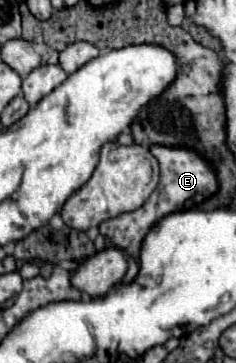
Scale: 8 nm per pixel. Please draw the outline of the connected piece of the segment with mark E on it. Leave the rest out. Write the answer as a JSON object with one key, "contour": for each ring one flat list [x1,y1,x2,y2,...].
{"contour":[[162,145,150,147,150,153,160,163,160,183,158,183,158,187,152,191,152,195,148,197,148,201,140,209,130,211,130,213,122,213,122,215,118,215,114,219,108,219,100,225,100,233,104,237,108,237,116,247,126,249,126,253,132,255,134,259,138,259,142,239,146,237,148,229,156,221,160,221,168,213,184,211,184,209,192,209,192,207,200,205,204,199,214,195,216,189,218,189,214,171,196,153,186,151,186,149,168,149,168,147,162,147]]}

